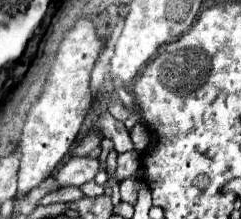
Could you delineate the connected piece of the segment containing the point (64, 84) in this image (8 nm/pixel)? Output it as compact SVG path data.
M79 19L75 27L61 41L57 57L47 75L43 95L31 107L19 141L19 153L21 153L19 193L17 193L19 199L25 197L33 187L37 187L45 177L53 173L53 169L61 163L61 159L67 155L73 141L77 139L81 123L93 103L93 95L89 91L89 79L101 49L103 49L103 41L97 37L95 25L89 19Z

